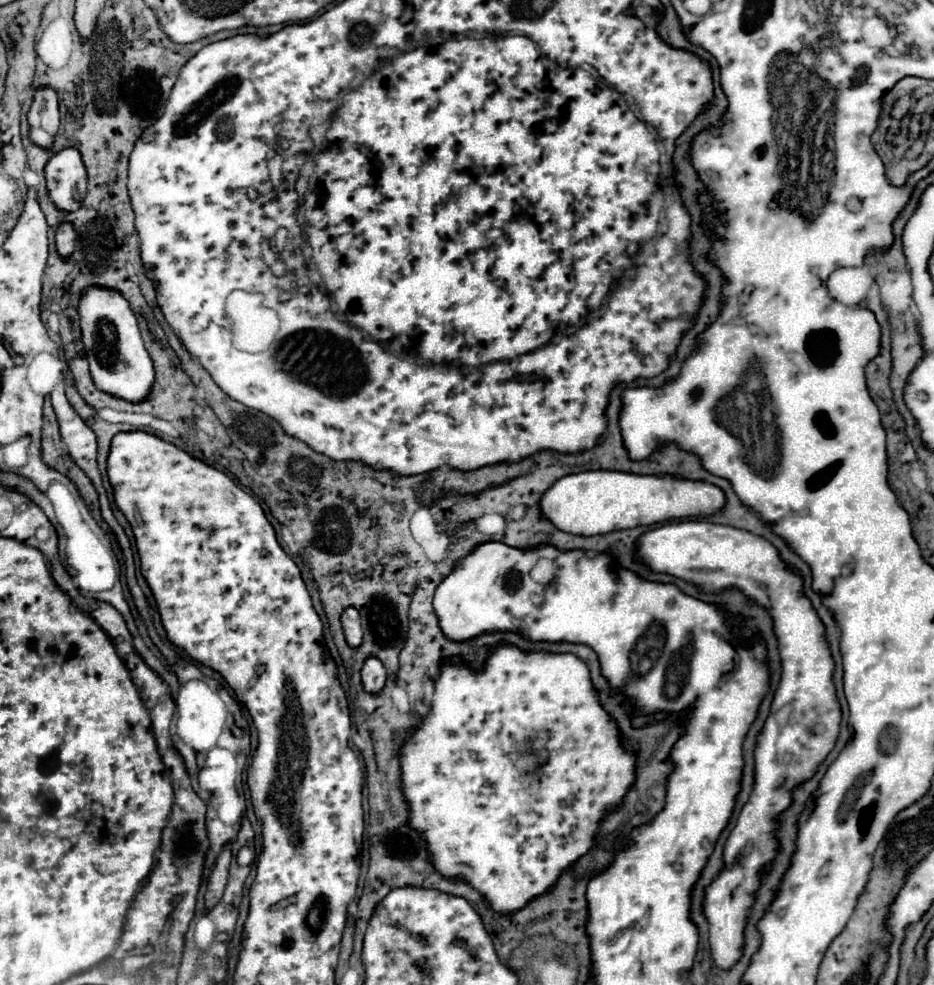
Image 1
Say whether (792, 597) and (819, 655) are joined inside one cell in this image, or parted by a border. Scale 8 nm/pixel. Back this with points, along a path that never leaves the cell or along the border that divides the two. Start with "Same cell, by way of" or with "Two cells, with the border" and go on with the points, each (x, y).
Same cell, by way of (801, 628)

